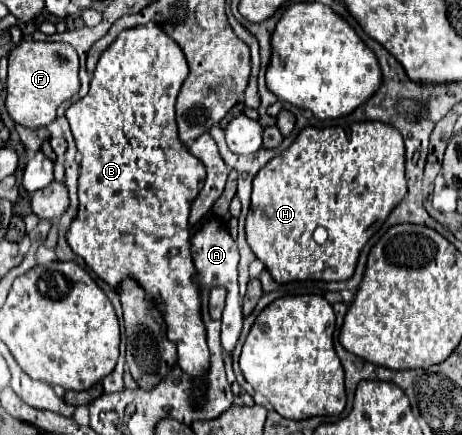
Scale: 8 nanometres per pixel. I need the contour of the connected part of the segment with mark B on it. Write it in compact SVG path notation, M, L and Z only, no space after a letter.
M155 22L123 30L107 52L101 54L87 96L73 102L65 114L77 150L81 152L79 214L67 232L67 242L71 250L117 292L127 278L139 282L147 300L163 314L167 338L177 346L177 366L193 378L193 402L201 406L205 402L203 380L209 370L209 348L201 318L201 290L193 278L195 266L189 244L189 212L191 202L203 188L205 166L199 158L189 154L177 136L175 100L187 74L189 68L183 50Z

